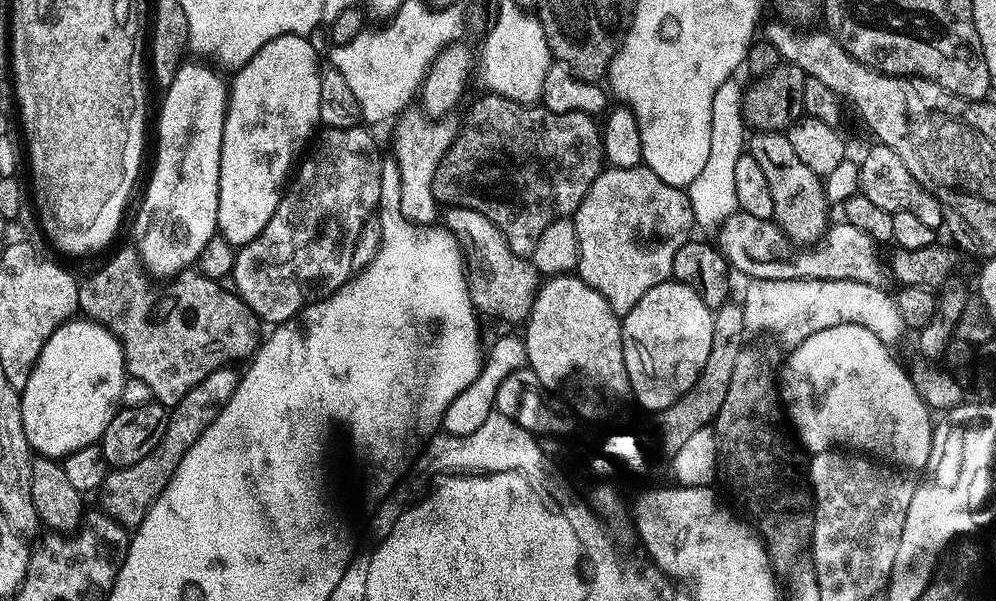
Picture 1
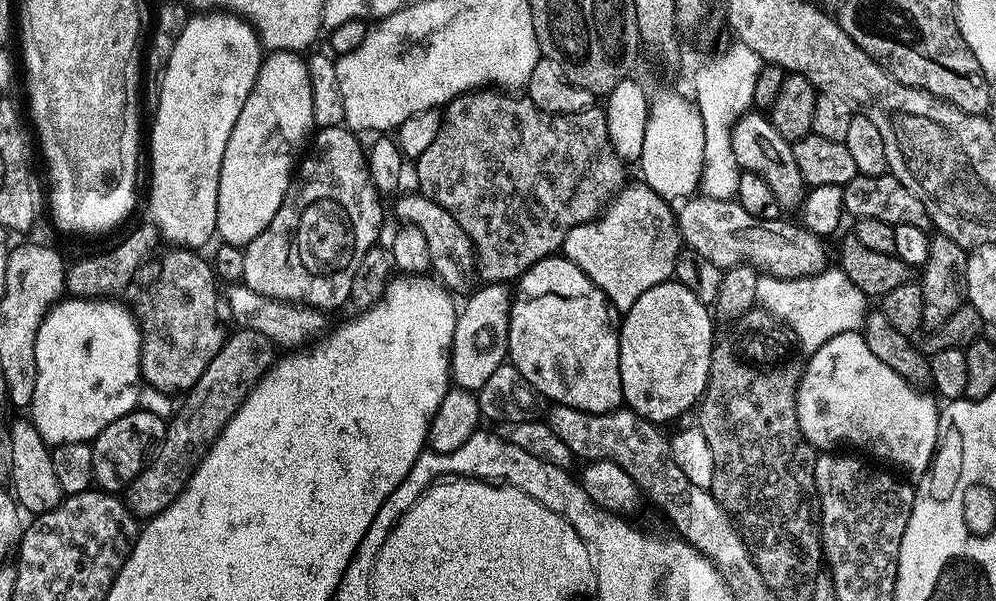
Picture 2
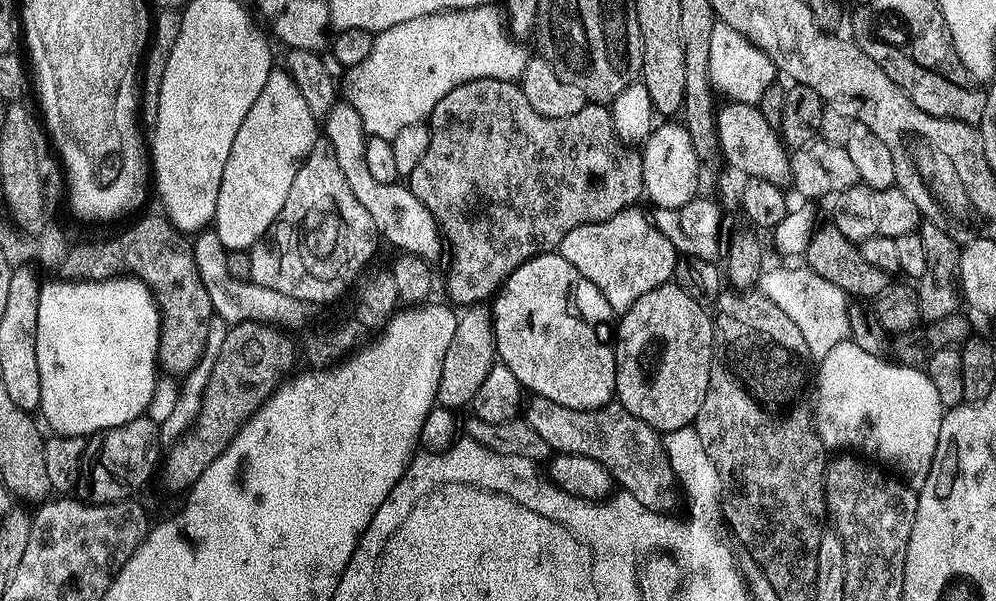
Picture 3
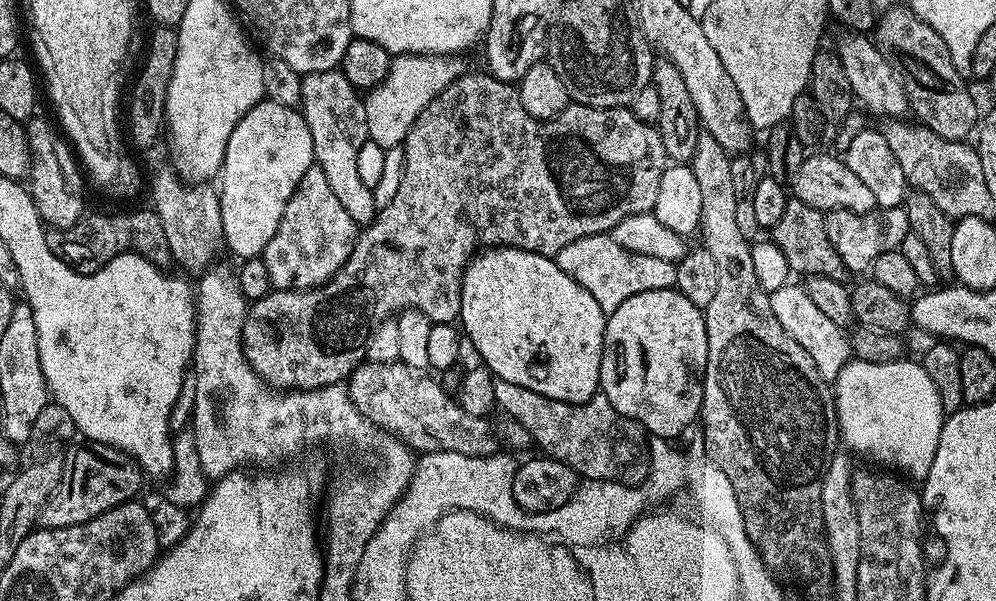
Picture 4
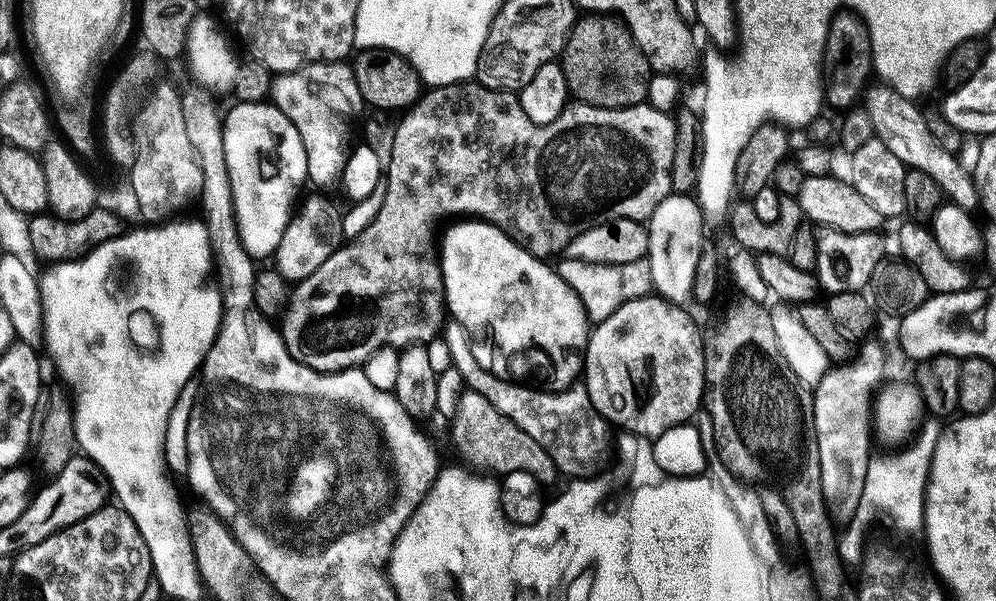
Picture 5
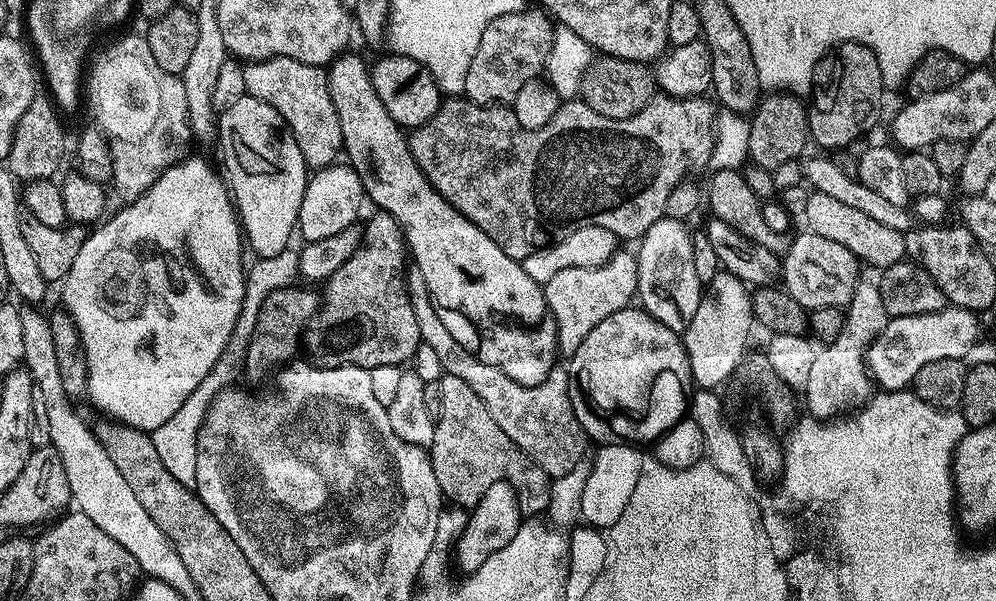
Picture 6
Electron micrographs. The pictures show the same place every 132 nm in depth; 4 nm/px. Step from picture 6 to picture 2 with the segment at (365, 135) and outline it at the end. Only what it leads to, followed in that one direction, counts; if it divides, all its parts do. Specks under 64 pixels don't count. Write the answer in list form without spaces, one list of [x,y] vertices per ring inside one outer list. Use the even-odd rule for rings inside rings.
[[[553,254],[547,256],[545,260],[539,260],[530,270],[526,270],[520,275],[518,283],[514,288],[512,298],[512,312],[509,314],[509,342],[507,359],[518,370],[521,381],[527,384],[529,388],[535,390],[541,397],[552,400],[553,405],[565,404],[568,408],[582,410],[583,412],[593,412],[602,414],[603,412],[615,412],[624,404],[624,395],[622,394],[622,374],[620,373],[620,329],[617,321],[614,319],[613,309],[608,303],[608,298],[594,282],[578,265],[570,262],[568,257],[563,254]]]

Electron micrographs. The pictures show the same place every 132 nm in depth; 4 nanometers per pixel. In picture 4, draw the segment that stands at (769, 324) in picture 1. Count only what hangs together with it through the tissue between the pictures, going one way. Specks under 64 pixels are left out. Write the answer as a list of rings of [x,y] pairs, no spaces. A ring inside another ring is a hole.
[[[789,282],[780,288],[771,289],[770,295],[774,318],[778,318],[786,334],[790,334],[790,338],[794,338],[794,342],[798,342],[798,346],[802,346],[806,354],[810,354],[810,362],[814,362],[821,380],[835,382],[850,359],[850,342],[845,329],[830,322],[830,318],[826,318],[826,314],[822,314],[822,310],[814,306],[814,298],[810,298],[807,287],[800,285],[799,288],[795,282]]]

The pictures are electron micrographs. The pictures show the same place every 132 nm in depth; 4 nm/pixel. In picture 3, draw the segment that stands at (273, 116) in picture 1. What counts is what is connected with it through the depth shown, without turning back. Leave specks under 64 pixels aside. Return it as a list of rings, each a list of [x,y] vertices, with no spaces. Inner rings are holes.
[[[273,70],[266,78],[266,86],[262,86],[262,94],[242,118],[234,146],[230,146],[230,158],[226,158],[226,170],[222,170],[214,231],[226,250],[251,249],[264,237],[282,206],[286,206],[294,174],[316,147],[317,139],[318,117],[306,106],[302,90],[294,86],[287,72]]]

